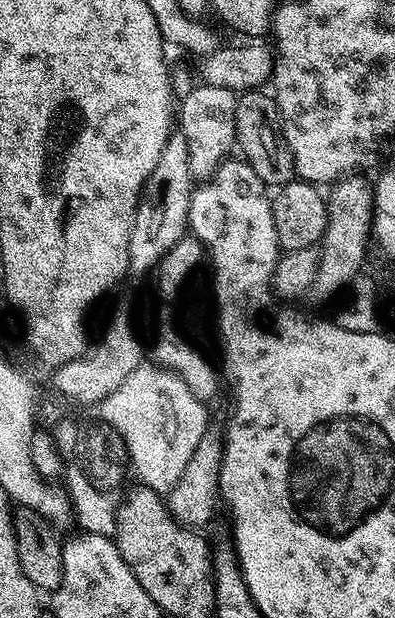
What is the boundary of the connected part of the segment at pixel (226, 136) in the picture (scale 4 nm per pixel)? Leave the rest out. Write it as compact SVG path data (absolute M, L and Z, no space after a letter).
M217 85L192 86L188 95L177 103L177 129L185 137L189 169L194 180L207 179L232 152L235 145L234 121L236 92Z

